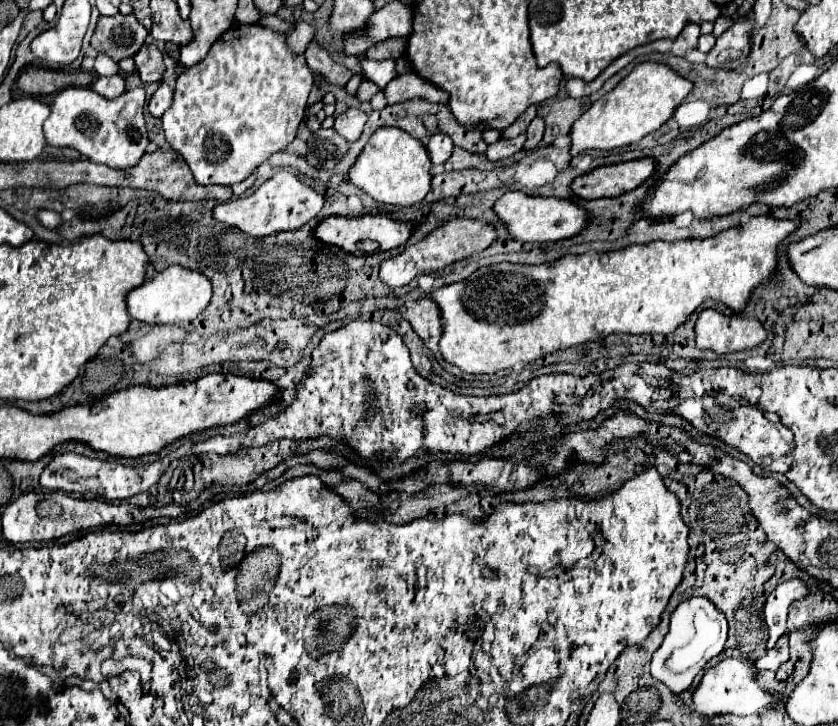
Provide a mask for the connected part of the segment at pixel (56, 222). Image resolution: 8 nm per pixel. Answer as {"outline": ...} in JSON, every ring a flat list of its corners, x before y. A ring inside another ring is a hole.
{"outline":[[39,210,39,222,45,226,45,228,59,228,63,224,63,216,59,212,53,212,53,210]]}

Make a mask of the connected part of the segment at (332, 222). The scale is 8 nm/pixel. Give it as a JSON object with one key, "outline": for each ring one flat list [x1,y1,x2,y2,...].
{"outline":[[365,214,365,216,355,216,355,218,343,218,343,216,329,216,325,218,317,228,315,228,315,236,325,242,325,244,333,244,333,246,339,246,343,248,345,252,351,252,351,254,365,254,363,250,357,248,359,242,365,242,365,240,373,240,373,242,379,242,379,250,393,250,393,248,399,248,403,246,411,234,413,234,413,228,417,224,415,222,395,222,391,220,389,216,371,216,371,214]]}

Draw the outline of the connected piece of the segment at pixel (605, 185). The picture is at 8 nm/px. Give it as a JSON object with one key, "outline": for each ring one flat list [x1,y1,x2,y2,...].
{"outline":[[639,158,621,164,599,166,589,174,579,176,571,184,571,188,577,196,585,200,613,198,641,186,655,170,657,170,657,162,653,158]]}

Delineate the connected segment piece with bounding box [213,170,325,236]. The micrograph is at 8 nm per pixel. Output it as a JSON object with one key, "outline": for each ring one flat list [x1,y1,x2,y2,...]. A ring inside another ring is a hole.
{"outline":[[277,172,271,180,261,184,251,196,241,196,237,200,229,200,225,204,217,204,213,208,213,216,219,222,225,222,229,226,235,226,251,236,267,236,281,230,297,230,303,224,307,224,311,218,315,218,325,204,323,194,315,192,307,184,303,184,295,174,291,172]]}

